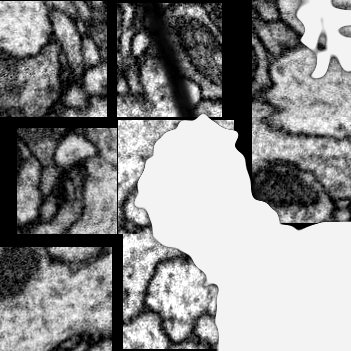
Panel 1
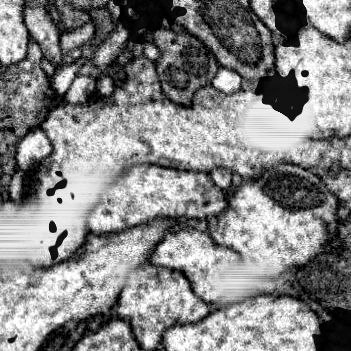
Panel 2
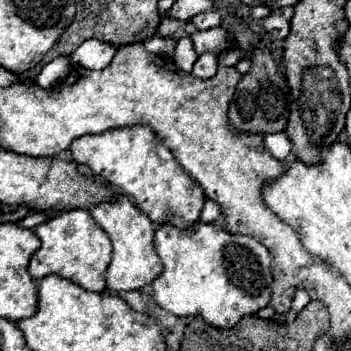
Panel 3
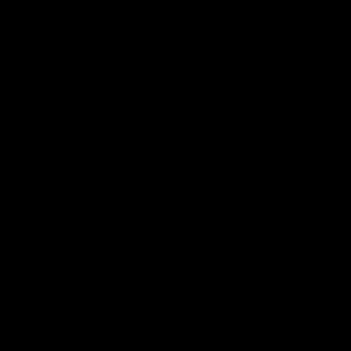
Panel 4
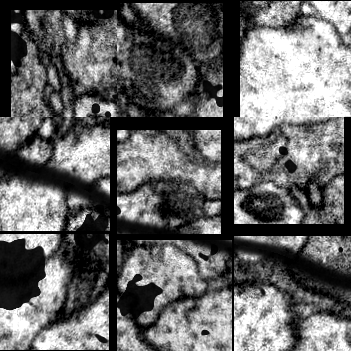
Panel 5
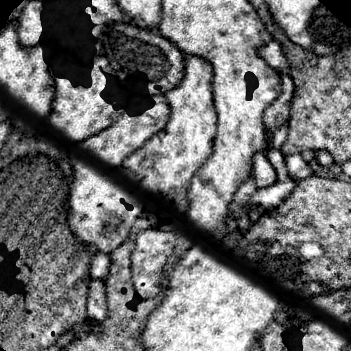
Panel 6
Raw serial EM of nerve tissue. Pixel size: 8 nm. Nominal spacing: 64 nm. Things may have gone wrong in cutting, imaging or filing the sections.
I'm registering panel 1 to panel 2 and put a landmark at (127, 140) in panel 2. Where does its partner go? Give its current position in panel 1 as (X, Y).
(151, 134)

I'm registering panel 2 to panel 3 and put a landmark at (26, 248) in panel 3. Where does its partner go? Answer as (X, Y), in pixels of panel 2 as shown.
(122, 333)

